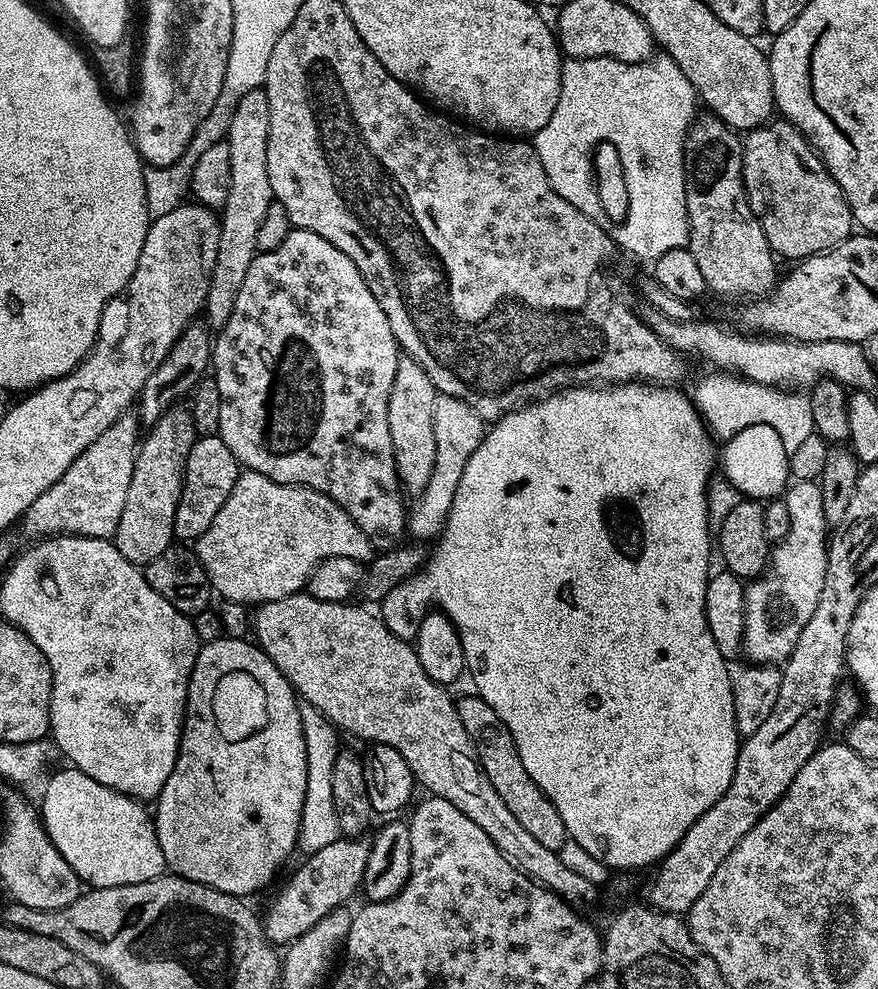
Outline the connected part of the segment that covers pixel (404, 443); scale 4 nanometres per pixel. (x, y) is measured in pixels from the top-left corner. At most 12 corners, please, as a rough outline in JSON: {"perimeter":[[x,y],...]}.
{"perimeter":[[401,355],[386,422],[400,487],[419,498],[434,474],[430,374]]}

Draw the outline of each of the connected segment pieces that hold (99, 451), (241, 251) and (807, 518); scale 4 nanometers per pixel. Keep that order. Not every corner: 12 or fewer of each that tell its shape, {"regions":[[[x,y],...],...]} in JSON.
{"regions":[[[121,415],[22,517],[28,538],[115,537],[140,441]],[[242,94],[230,118],[230,190],[202,309],[230,322],[274,202],[270,102]],[[789,483],[790,534],[744,589],[743,655],[788,659],[822,594],[830,525]]]}

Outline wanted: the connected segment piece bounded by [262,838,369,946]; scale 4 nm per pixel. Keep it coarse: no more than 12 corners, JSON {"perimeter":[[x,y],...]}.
{"perimeter":[[369,841],[305,855],[263,913],[287,946],[361,891]]}

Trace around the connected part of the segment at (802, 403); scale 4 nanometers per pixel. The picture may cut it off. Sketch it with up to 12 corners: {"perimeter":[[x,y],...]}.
{"perimeter":[[704,376],[694,403],[717,441],[759,424],[796,454],[816,431],[803,391]]}

